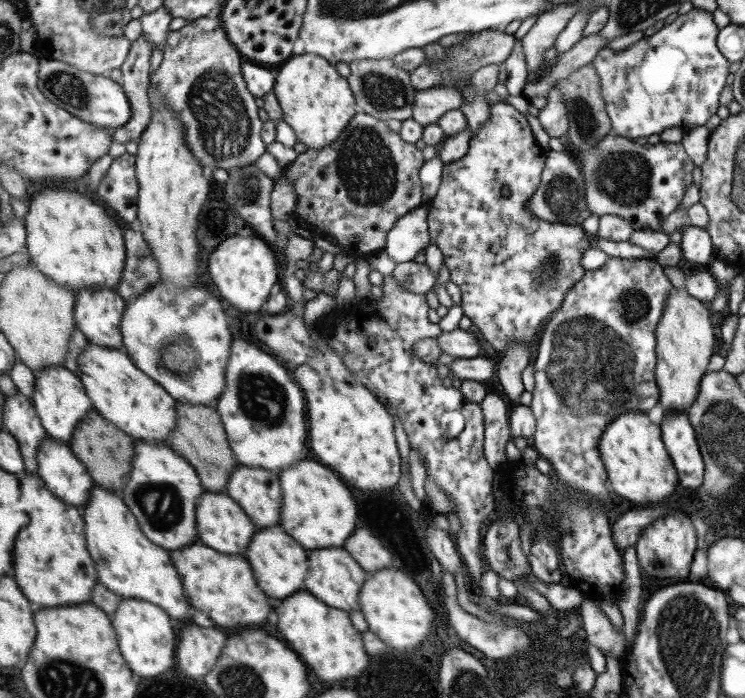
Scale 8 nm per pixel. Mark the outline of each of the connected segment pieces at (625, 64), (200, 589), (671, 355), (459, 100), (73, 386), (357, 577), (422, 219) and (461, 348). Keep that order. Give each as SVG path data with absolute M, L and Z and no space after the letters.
M693 7L685 14L677 15L670 24L664 24L650 36L641 37L624 50L614 52L608 46L601 49L592 64L602 78L603 98L606 99L607 111L614 126L612 134L634 140L651 137L651 134L659 135L673 126L689 131L703 126L709 116L716 114L719 92L723 90L729 74L729 62L716 45L718 32L712 14Z
M202 541L181 550L171 550L171 558L182 575L183 587L191 606L204 613L211 612L213 624L218 628L259 628L267 624L273 610L270 595L259 586L254 567L239 554L221 554Z
M671 286L669 290L669 300L666 301L665 312L662 318L655 326L655 353L657 354L657 366L654 369L654 379L657 382L657 388L661 391L659 394L659 404L663 408L662 416L665 414L675 414L675 412L686 412L695 403L699 392L699 382L705 374L705 367L713 354L714 335L713 328L709 322L708 305L700 300L689 296L684 289Z
M435 86L418 91L415 97L413 118L425 127L431 126L431 124L438 124L447 111L461 109L463 104L465 104L465 93L462 91L445 88L445 86Z
M55 367L37 372L37 386L33 392L33 402L42 418L43 426L46 427L51 438L59 442L71 442L79 422L93 411L94 403L87 394L86 386L83 384L79 374L69 370L67 367Z
M343 548L329 550L311 550L311 572L307 574L306 590L322 599L328 606L333 606L347 612L361 611L362 590L366 585L369 572L355 560L354 555Z
M431 200L423 201L415 210L400 218L388 234L388 256L396 263L411 262L431 244L429 216Z
M456 329L436 338L441 351L454 359L473 359L483 354L479 340L469 330Z

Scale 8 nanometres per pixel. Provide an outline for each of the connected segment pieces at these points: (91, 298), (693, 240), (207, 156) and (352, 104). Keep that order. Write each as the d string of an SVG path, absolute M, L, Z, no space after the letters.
M107 286L101 290L81 290L77 294L75 320L88 343L127 353L122 334L126 299Z
M686 224L678 245L685 260L699 264L709 263L713 246L708 232L703 227Z
M214 14L212 18L211 15L210 18L199 18L197 21L187 22L177 31L171 31L163 50L163 61L151 75L153 88L157 88L167 104L175 110L175 114L179 114L179 120L187 128L187 146L195 152L202 166L209 172L217 168L228 171L255 164L268 151L262 140L264 113L257 108L257 97L251 94L244 78L242 66L246 59L235 43L231 42L219 15L215 14L215 18Z
M294 55L278 70L274 88L284 112L284 121L295 130L297 141L307 149L327 149L342 137L342 132L360 111L358 99L348 78L337 72L334 63L321 55Z

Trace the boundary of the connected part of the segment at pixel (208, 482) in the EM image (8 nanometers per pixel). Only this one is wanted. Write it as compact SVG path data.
M179 402L178 404L179 422L178 429L171 434L170 444L175 451L178 451L183 458L187 458L192 466L197 470L198 476L202 478L203 486L210 492L227 492L227 484L230 484L230 479L234 475L235 470L240 468L240 462L233 454L233 450L229 448L230 442L227 440L228 432L226 427L223 428L222 415L218 413L215 405L213 408L207 406L187 406L186 403Z

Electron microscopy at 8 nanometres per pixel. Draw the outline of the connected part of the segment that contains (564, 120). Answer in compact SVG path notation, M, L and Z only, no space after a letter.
M557 88L551 89L547 104L537 112L537 119L549 138L561 138L570 129L570 111L567 98Z

